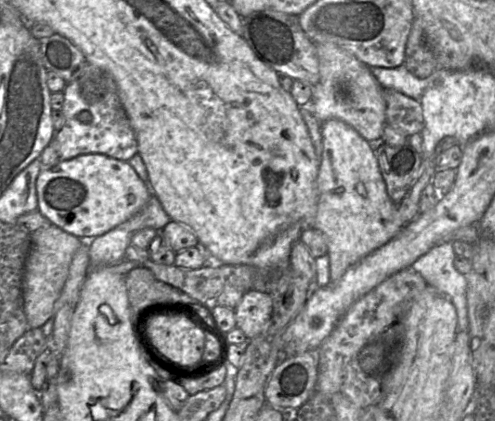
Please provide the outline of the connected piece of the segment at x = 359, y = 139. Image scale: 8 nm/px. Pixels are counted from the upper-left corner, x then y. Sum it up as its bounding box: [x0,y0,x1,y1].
[312,119,402,282]

